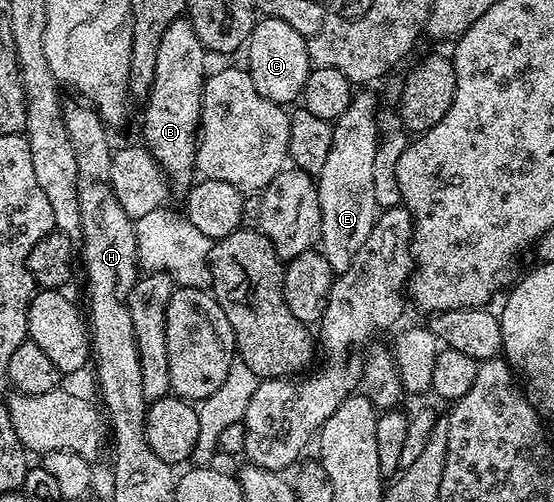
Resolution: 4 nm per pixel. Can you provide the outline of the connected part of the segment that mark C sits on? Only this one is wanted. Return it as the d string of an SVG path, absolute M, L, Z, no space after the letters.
M273 18L259 19L254 25L254 33L250 35L245 52L245 63L252 82L256 82L256 90L264 94L264 98L287 102L297 101L301 97L312 65L304 38L300 38L300 34L296 34L288 22Z

